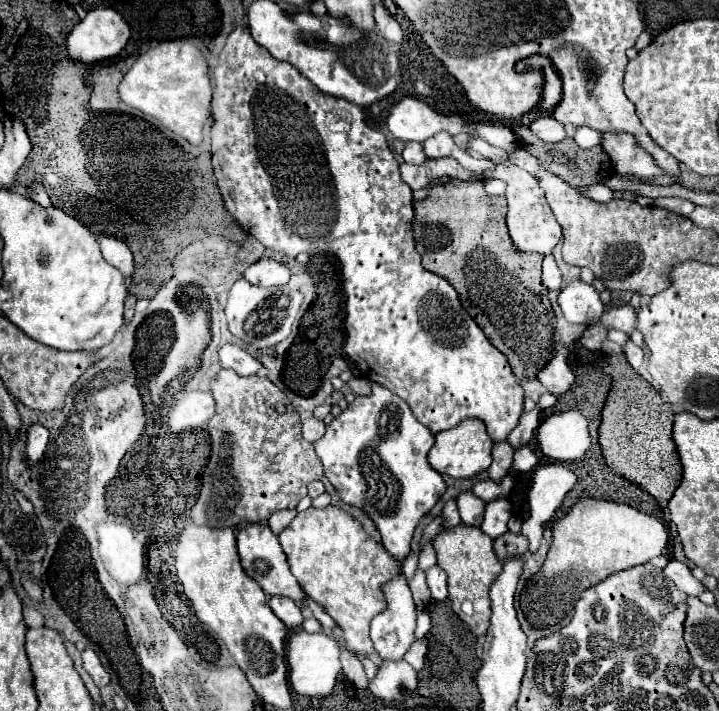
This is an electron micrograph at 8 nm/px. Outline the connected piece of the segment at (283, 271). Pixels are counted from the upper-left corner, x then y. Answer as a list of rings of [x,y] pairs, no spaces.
[[[260,258],[258,262],[250,264],[244,270],[244,278],[250,284],[258,284],[258,286],[280,286],[280,284],[288,284],[290,270],[282,262],[276,262],[272,258]]]

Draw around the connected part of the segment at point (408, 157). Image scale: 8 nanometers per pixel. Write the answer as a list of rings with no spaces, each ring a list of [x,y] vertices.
[[[406,142],[406,148],[402,150],[402,158],[408,164],[422,164],[426,160],[424,146],[420,142]]]

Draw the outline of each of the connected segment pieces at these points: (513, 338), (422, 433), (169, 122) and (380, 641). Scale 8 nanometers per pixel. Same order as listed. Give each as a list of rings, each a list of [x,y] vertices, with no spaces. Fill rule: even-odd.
[[[450,180],[446,184],[436,184],[428,198],[420,200],[420,202],[414,202],[414,222],[412,222],[412,228],[414,228],[414,240],[416,240],[416,250],[420,252],[422,256],[422,266],[438,276],[444,276],[452,286],[454,290],[458,292],[460,296],[460,302],[462,306],[468,310],[468,314],[474,318],[474,322],[484,330],[486,338],[508,358],[510,366],[512,366],[512,372],[520,378],[520,380],[532,380],[536,378],[536,372],[542,370],[552,354],[554,354],[554,324],[556,324],[556,318],[554,318],[554,310],[552,310],[552,304],[548,300],[548,290],[544,288],[544,284],[540,282],[540,266],[542,266],[542,260],[544,256],[540,254],[534,254],[534,252],[520,252],[516,250],[516,246],[512,244],[512,238],[508,234],[508,228],[506,228],[506,220],[504,220],[504,212],[506,212],[506,198],[504,196],[490,196],[488,192],[484,192],[484,182],[476,180],[476,182],[462,182],[462,180]]]
[[[368,380],[368,384],[372,394],[364,398],[356,396],[356,400],[328,424],[326,434],[314,442],[314,448],[340,500],[366,512],[380,532],[380,544],[386,546],[396,560],[404,560],[410,554],[414,526],[420,524],[446,492],[446,482],[426,458],[434,444],[432,432],[414,418],[400,396],[372,380]]]
[[[188,40],[162,42],[150,52],[142,54],[134,66],[126,72],[120,82],[120,98],[132,108],[138,108],[156,120],[160,120],[166,128],[186,138],[190,144],[200,144],[208,138],[211,150],[211,133],[208,125],[210,116],[210,100],[212,100],[212,80],[210,66],[202,52]]]
[[[384,592],[386,608],[370,622],[370,640],[384,660],[400,660],[414,642],[416,608],[388,608],[388,592]]]

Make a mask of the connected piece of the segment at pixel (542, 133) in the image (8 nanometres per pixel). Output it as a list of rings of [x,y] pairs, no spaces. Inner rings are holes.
[[[540,116],[530,124],[530,130],[544,142],[560,142],[566,138],[564,126],[552,116]]]

